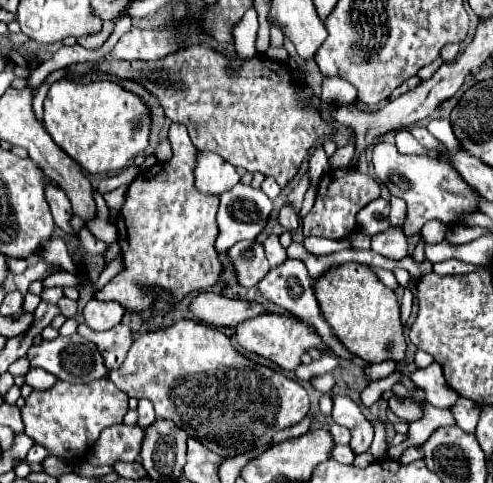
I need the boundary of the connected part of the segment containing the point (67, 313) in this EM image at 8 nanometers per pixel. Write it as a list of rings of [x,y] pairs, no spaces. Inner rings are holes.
[[[62,296],[58,300],[58,308],[60,308],[60,314],[64,318],[74,318],[76,316],[76,302],[74,300],[68,300],[66,296]]]

